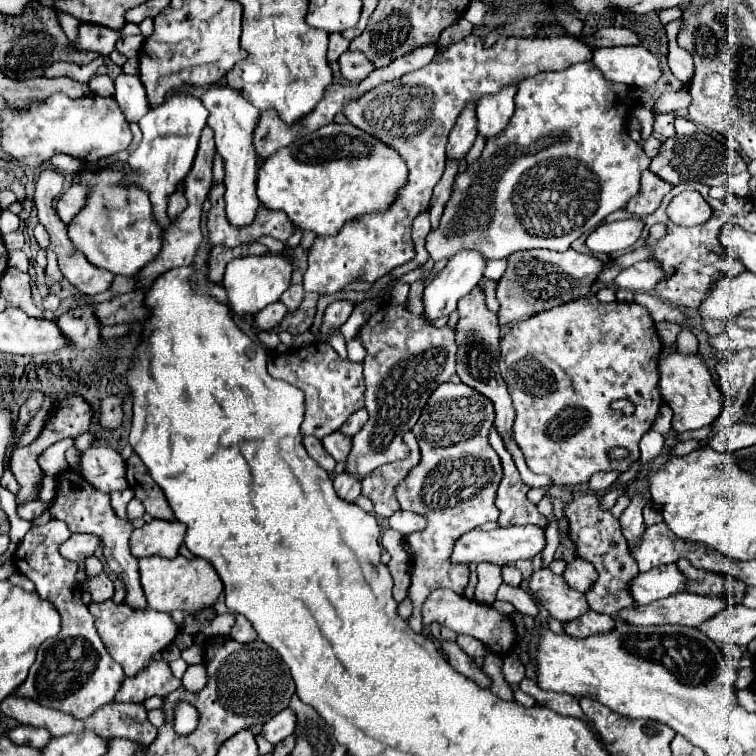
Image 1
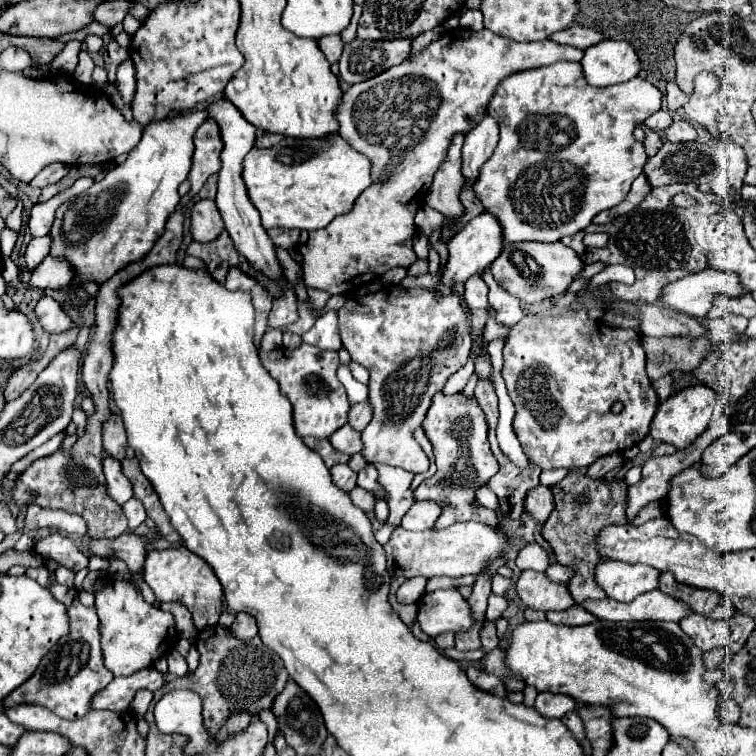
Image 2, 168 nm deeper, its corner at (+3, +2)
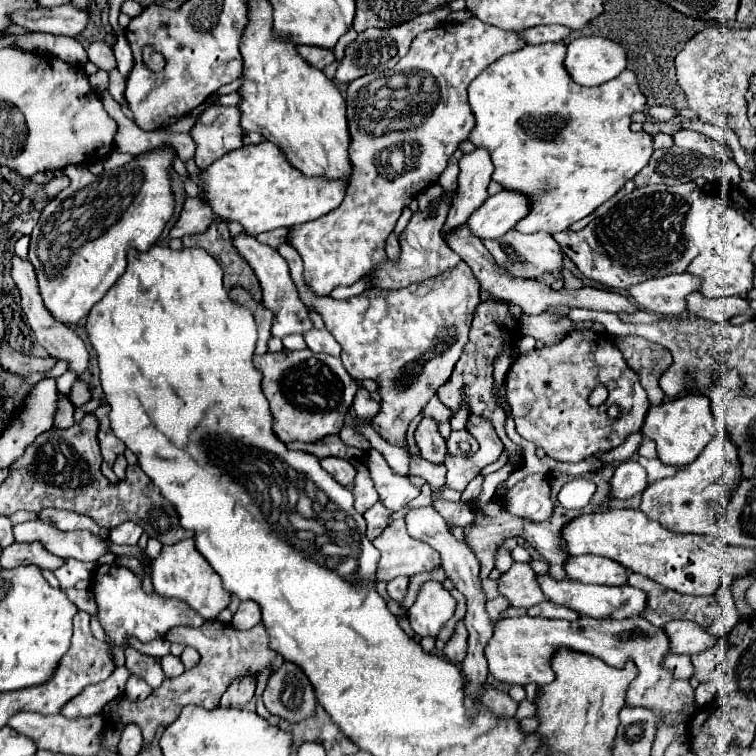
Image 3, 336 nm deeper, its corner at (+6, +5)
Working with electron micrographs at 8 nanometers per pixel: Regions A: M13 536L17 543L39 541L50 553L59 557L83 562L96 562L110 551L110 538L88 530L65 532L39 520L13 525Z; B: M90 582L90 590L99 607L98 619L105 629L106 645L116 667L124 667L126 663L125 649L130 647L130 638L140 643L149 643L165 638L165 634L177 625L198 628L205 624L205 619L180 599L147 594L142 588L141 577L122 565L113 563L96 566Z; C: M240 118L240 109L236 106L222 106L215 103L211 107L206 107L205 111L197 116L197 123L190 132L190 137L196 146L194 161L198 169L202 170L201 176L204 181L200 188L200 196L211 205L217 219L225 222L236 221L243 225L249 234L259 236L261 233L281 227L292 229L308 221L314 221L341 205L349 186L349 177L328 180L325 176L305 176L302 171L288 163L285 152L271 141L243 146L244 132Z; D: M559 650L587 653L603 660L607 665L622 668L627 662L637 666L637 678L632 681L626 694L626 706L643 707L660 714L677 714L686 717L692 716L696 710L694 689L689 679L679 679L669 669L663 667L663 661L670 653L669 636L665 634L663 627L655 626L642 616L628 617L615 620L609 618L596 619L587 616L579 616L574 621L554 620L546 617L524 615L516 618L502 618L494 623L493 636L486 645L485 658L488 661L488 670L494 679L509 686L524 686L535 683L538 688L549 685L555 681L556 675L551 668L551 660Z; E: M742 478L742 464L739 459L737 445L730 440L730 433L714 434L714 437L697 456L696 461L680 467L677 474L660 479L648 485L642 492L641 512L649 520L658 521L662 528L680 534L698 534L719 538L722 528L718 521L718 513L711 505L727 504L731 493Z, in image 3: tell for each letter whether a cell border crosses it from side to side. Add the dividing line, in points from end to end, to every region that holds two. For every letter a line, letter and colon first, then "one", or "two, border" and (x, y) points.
A: one
B: one
C: two, border (242, 146), (229, 150), (202, 170)
D: one
E: one

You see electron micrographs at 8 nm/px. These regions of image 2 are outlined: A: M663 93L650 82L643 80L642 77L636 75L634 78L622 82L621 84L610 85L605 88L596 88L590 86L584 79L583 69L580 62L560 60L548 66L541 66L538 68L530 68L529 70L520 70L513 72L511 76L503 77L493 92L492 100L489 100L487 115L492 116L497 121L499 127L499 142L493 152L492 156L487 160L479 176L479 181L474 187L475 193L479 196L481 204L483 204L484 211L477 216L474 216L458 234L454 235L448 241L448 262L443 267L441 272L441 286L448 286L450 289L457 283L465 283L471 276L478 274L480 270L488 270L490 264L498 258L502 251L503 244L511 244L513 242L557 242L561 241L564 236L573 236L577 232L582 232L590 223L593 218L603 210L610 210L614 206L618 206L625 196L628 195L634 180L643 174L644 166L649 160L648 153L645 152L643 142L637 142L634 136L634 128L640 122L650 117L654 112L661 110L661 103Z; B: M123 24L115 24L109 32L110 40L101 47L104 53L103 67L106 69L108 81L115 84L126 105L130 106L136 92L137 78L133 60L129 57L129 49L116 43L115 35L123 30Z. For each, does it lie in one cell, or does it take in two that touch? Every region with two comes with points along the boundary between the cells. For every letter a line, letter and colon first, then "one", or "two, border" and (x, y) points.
A: two, border (484, 211), (490, 211), (496, 217), (501, 226), (502, 239), (505, 242)
B: two, border (128, 58), (125, 58), (116, 68), (115, 83)

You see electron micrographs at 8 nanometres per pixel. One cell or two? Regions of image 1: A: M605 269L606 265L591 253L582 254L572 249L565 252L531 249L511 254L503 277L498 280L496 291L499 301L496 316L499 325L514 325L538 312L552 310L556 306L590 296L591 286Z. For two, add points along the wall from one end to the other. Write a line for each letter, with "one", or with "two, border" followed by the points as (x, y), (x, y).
A: one

